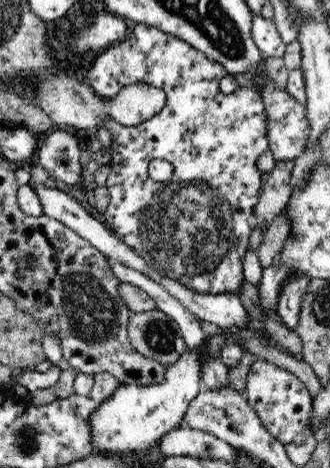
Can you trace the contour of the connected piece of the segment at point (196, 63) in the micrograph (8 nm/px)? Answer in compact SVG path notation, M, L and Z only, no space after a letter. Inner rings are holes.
M145 24L131 25L130 33L127 38L118 45L108 49L103 55L100 55L96 60L89 65L91 68L87 73L87 80L84 81L86 85L92 86L96 93L102 96L112 97L116 95L120 89L124 89L126 85L134 85L140 81L159 87L166 92L166 105L164 109L152 117L149 121L138 126L127 127L115 122L105 122L105 128L112 133L112 153L113 160L110 163L111 173L107 178L105 186L110 192L110 205L105 211L105 224L110 227L118 237L126 242L128 246L132 246L134 250L138 251L153 269L156 269L159 274L170 277L190 289L200 290L202 292L223 292L228 290L230 292L238 293L239 285L244 279L243 265L244 254L248 245L248 237L250 237L251 224L249 215L254 209L259 193L261 192L261 171L258 169L258 157L270 149L270 140L268 140L269 118L266 114L266 104L262 100L262 96L257 91L254 91L246 86L238 86L231 95L224 94L220 90L220 83L222 79L229 75L228 70L224 68L218 61L213 61L208 58L206 53L195 49L184 38L176 37L170 33L165 33L160 27L150 27ZM151 159L166 159L173 165L172 178L164 182L153 181L148 176L148 163Z

